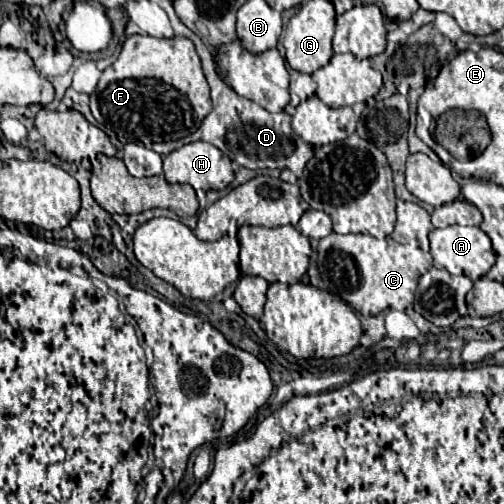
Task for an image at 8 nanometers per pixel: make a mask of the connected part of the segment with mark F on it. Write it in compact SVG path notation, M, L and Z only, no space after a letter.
M129 36L123 44L119 58L109 68L103 70L97 90L91 94L91 114L101 126L113 130L121 144L139 140L147 148L151 148L153 142L181 140L193 134L209 112L211 112L209 84L203 76L201 60L195 52L193 42L183 36L175 36L169 40L153 36Z

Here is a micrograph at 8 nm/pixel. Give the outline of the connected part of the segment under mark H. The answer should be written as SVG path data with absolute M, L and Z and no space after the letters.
M191 142L185 144L171 154L163 156L163 174L167 182L187 182L195 190L223 190L233 182L233 168L231 168L231 158L223 154L219 148L215 148L209 142Z

